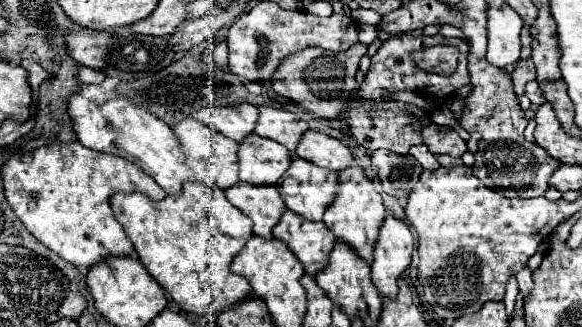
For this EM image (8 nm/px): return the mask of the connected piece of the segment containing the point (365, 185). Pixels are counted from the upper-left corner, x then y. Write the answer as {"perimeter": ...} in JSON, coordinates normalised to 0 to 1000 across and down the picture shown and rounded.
{"perimeter":[[[596,511],[596,523],[582,523],[579,535],[582,535],[582,584],[569,633],[562,633],[562,651],[555,657],[555,682],[572,706],[579,731],[600,743],[617,774],[617,786],[637,804],[648,706],[665,657],[655,596],[644,584],[644,554],[631,541],[620,511]]]}

